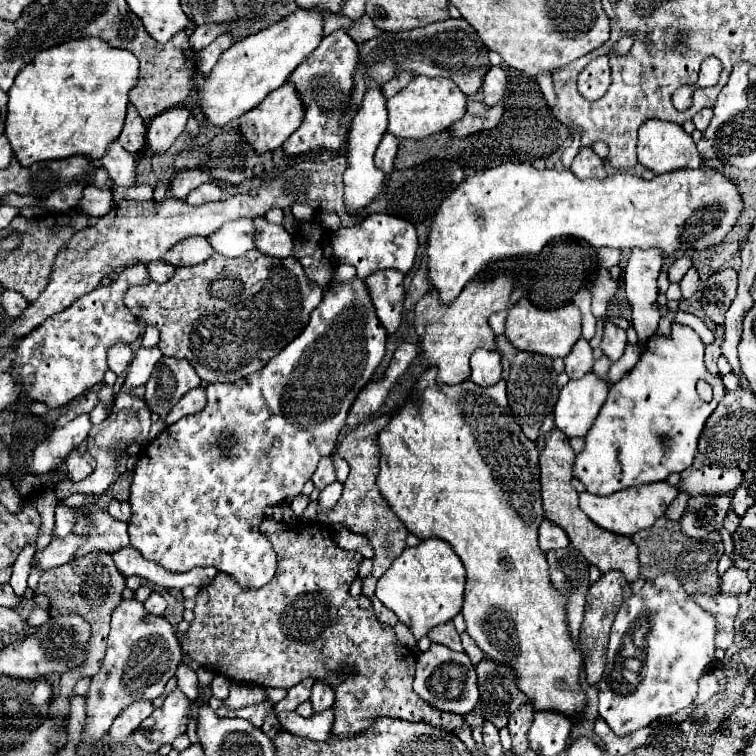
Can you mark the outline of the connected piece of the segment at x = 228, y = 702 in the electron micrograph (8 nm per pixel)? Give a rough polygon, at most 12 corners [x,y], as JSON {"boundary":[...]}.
{"boundary":[[250,684],[230,686],[230,696],[222,702],[216,716],[264,702],[264,688]]}

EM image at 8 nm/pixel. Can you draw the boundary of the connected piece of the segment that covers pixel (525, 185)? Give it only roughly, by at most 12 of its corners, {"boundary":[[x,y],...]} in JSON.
{"boundary":[[506,162],[436,210],[448,304],[486,264],[576,236],[662,254],[720,244],[744,202],[708,166],[648,182]]}

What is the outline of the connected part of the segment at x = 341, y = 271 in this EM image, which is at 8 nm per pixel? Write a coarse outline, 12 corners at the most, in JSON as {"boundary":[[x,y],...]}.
{"boundary":[[340,262],[334,270],[334,282],[356,278],[352,264]]}

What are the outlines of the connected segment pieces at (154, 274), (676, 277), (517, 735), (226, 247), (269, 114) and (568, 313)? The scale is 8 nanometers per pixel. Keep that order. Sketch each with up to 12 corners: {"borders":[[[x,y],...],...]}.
{"borders":[[[150,262],[148,274],[158,284],[172,278],[176,268],[166,262]],[[682,254],[670,268],[670,282],[680,282],[692,266],[688,254]],[[530,702],[508,720],[512,752],[528,750],[528,730],[534,720]],[[252,220],[226,222],[208,242],[222,256],[254,248]],[[294,86],[238,118],[256,154],[280,148],[304,118]],[[524,296],[504,334],[518,350],[564,358],[582,336],[576,304],[540,310]]]}

